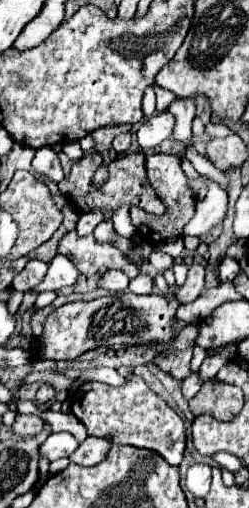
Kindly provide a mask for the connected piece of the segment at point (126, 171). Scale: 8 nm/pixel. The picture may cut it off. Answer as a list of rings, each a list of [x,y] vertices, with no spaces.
[[[90,151],[86,153],[80,161],[76,161],[72,165],[72,171],[70,175],[58,183],[58,189],[68,195],[74,203],[74,207],[84,213],[84,211],[102,211],[106,219],[112,219],[114,211],[122,205],[136,205],[148,213],[156,213],[156,215],[162,215],[166,211],[166,205],[164,201],[156,195],[156,191],[150,187],[148,183],[148,177],[146,177],[146,155],[144,153],[126,153],[124,157],[118,157],[116,161],[110,163],[110,177],[108,181],[102,185],[102,187],[94,187],[90,183],[94,171],[98,169],[100,161],[98,161],[98,153],[96,151]]]

